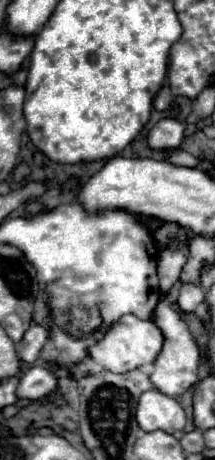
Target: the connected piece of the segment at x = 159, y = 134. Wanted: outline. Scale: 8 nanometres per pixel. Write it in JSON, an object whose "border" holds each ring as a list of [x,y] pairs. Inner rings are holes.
{"border":[[[164,118],[148,132],[148,146],[152,150],[178,150],[184,140],[184,130],[184,124],[176,118]]]}

